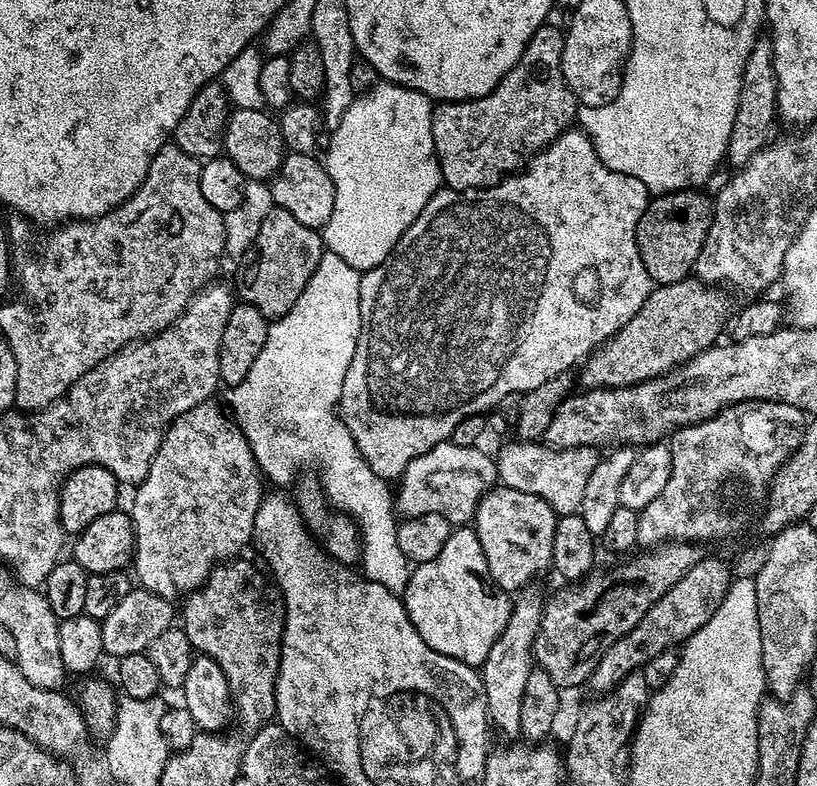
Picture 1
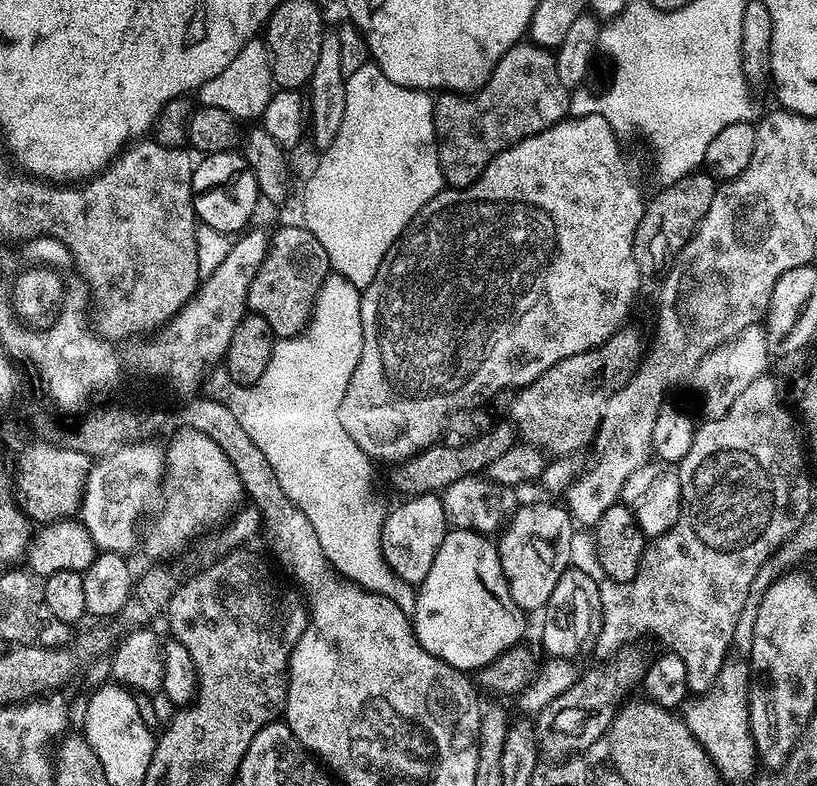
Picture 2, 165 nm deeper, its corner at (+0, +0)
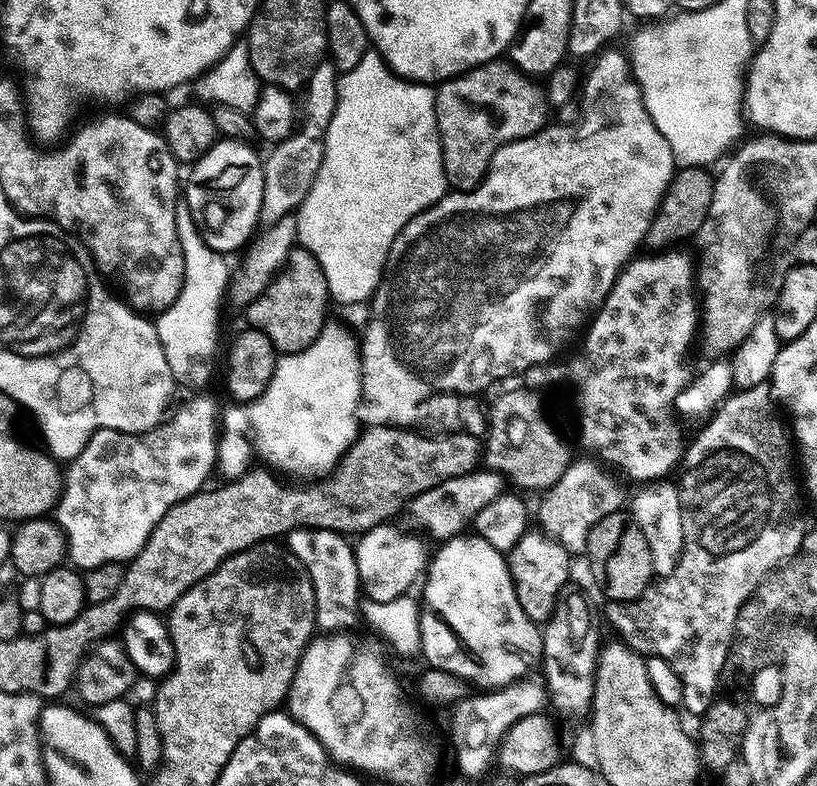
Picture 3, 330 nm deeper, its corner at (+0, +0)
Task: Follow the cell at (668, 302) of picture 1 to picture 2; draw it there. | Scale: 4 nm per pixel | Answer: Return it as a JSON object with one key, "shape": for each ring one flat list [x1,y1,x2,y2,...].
{"shape":[[621,327,620,331,596,348,562,358,562,362,550,366,550,370,534,378,534,382,512,396,510,420,527,443,541,446,547,453,562,457,580,454,576,452,595,441,610,394,622,390,622,386,630,382,646,351,646,344,640,341,639,334,628,327]]}

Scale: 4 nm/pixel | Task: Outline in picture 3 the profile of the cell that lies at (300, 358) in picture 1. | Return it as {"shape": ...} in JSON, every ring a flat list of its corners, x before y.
{"shape":[[332,322,325,323,324,329,318,334,318,338,314,338,314,342,310,342,310,346,306,346,300,352,290,352,281,355,276,361,276,369,274,374,270,378,270,382,266,386,264,393,257,398,257,400,247,401,243,405,244,408,236,416,235,427,243,430,248,439,252,441,254,445,254,452,257,457,260,456,265,465,269,469,279,470,281,473,293,472,293,477,296,478,319,478,332,471,336,467,338,461,343,458,348,452,348,447,356,441,358,433,361,431,362,424,356,421,356,411,359,410,360,404,362,405,362,373,360,371,360,357,354,351,354,344,344,337,344,332,338,325,332,324]]}

